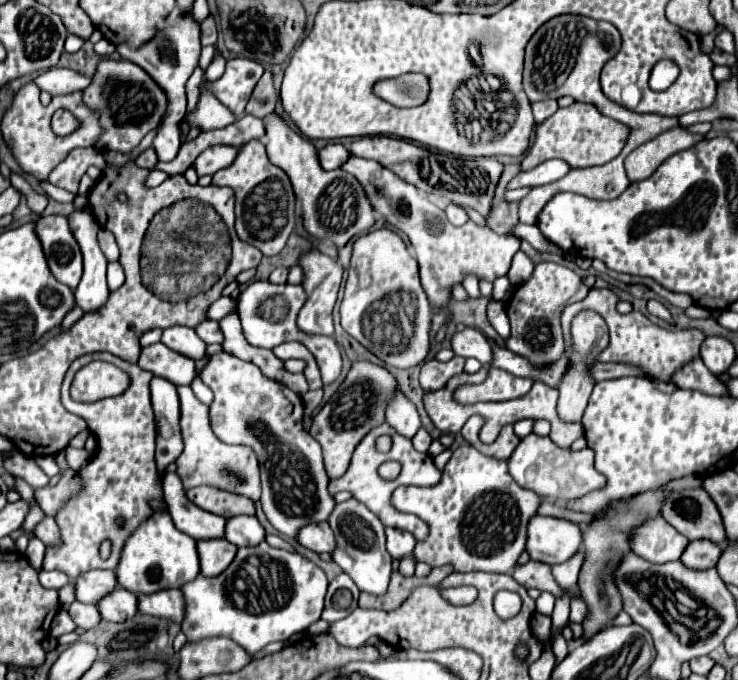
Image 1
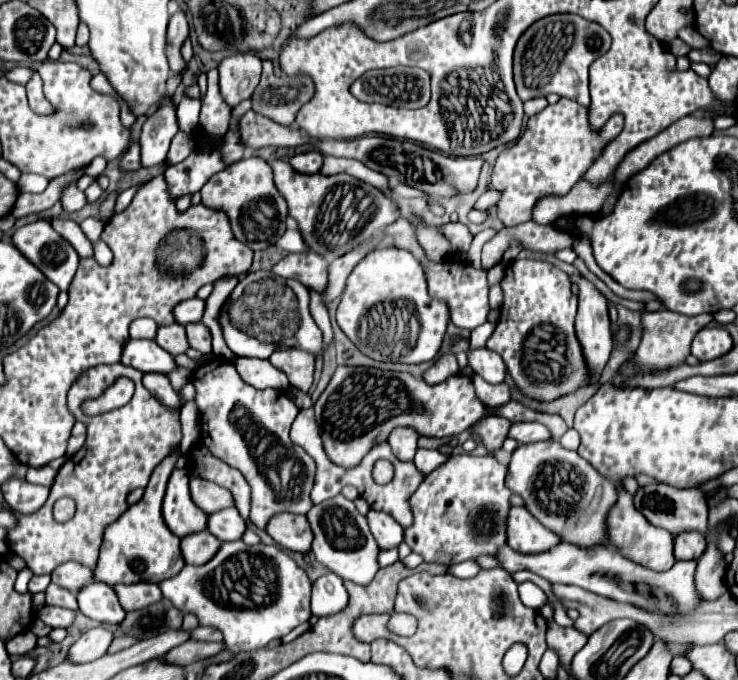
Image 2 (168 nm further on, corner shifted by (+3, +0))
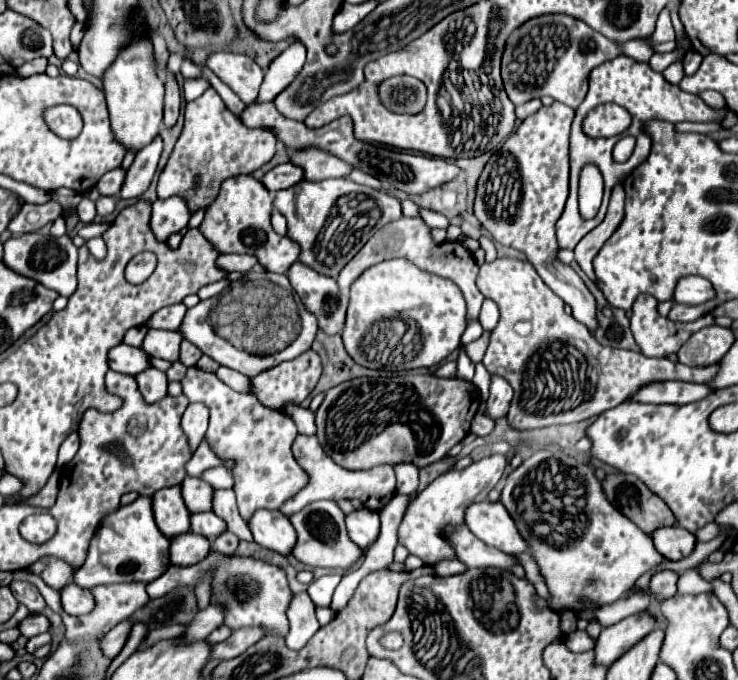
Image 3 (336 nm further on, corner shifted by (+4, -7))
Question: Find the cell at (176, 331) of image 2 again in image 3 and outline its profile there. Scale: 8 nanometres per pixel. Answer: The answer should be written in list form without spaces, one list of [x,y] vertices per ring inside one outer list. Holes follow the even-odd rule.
[[[149,329],[145,341],[143,341],[143,349],[151,355],[151,357],[159,357],[159,359],[167,359],[167,361],[177,361],[179,359],[179,345],[183,341],[183,335],[179,331],[165,331],[165,329]]]

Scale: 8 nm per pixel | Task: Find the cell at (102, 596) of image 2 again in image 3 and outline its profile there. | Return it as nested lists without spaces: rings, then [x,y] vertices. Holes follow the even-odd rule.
[[[71,583],[61,589],[61,601],[63,609],[69,615],[87,615],[91,609],[95,609],[95,599],[91,597],[89,589],[79,589],[79,585]]]

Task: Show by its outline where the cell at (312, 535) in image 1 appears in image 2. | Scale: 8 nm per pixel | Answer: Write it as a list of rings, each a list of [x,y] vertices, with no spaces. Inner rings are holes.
[[[280,512],[274,514],[268,524],[266,532],[272,536],[272,540],[292,552],[308,552],[312,544],[312,530],[308,526],[308,520],[300,514],[288,514]]]

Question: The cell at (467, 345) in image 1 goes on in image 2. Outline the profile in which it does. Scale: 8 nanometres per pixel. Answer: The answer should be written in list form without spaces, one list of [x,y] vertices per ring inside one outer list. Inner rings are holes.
[[[480,348],[480,350],[468,350],[470,368],[480,374],[490,384],[500,384],[506,378],[506,366],[500,358],[500,354]]]

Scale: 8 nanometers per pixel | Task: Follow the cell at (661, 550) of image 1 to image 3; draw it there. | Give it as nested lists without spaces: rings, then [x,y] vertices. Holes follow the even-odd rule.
[[[663,569],[663,571],[657,571],[653,577],[651,577],[651,591],[657,595],[657,599],[669,599],[675,595],[675,585],[677,585],[677,573],[675,571],[669,571],[669,569]]]

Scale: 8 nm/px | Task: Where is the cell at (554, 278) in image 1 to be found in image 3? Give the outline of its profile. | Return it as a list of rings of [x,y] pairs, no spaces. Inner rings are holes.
[[[495,259],[493,263],[485,263],[479,269],[477,287],[485,297],[493,299],[501,311],[485,351],[485,367],[489,373],[501,375],[511,383],[515,395],[507,419],[517,429],[583,421],[603,413],[603,409],[607,411],[629,401],[643,385],[657,381],[709,383],[719,371],[719,363],[709,367],[687,367],[669,359],[655,359],[637,351],[599,345],[583,323],[565,313],[563,299],[545,285],[529,261]],[[551,341],[553,351],[537,351]]]

